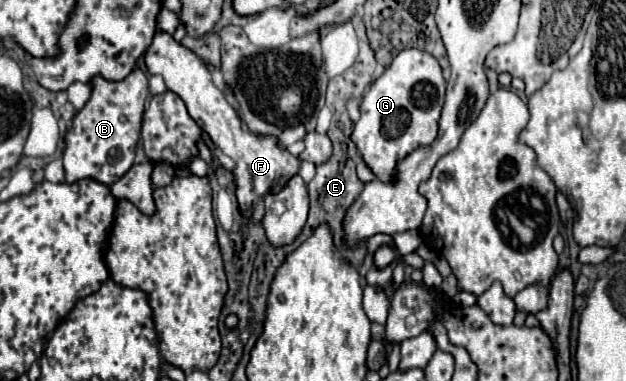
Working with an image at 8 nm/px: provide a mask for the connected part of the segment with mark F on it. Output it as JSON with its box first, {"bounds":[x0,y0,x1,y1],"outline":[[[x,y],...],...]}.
{"bounds":[145,30,299,216],"outline":[[[157,30],[149,50],[145,50],[145,66],[151,74],[163,76],[167,88],[181,96],[181,100],[185,102],[185,106],[189,110],[189,116],[211,136],[213,144],[223,154],[227,154],[235,160],[233,174],[235,174],[235,182],[237,182],[237,200],[239,200],[239,206],[245,216],[251,216],[257,196],[265,196],[269,192],[269,188],[271,188],[271,192],[279,192],[285,186],[285,182],[293,174],[299,172],[299,158],[295,158],[287,150],[279,148],[277,138],[273,138],[273,136],[259,138],[257,134],[245,130],[237,112],[229,106],[223,92],[213,84],[211,74],[205,68],[203,60],[197,54],[193,54],[189,48],[185,48],[183,44],[175,42],[171,34]]]}

